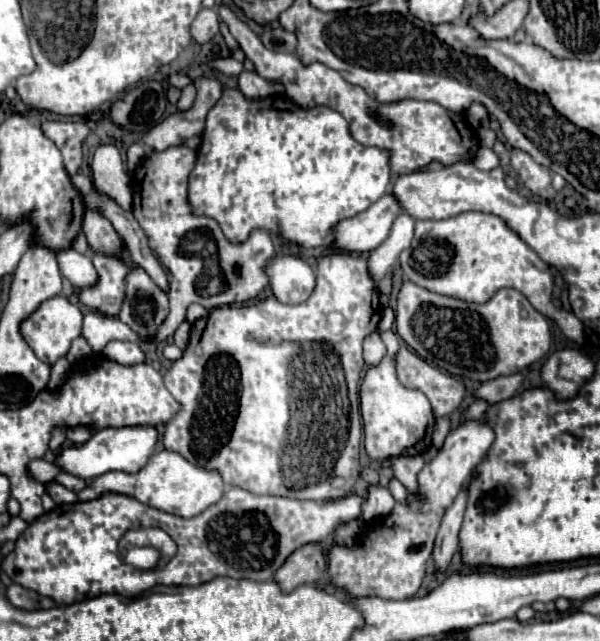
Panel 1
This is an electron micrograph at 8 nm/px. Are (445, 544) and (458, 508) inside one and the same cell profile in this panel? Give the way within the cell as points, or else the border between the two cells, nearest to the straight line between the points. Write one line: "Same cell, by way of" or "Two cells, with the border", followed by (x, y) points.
Same cell, by way of (450, 537)

